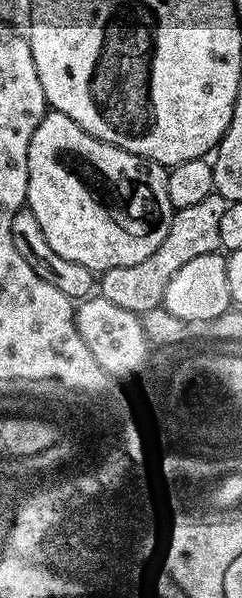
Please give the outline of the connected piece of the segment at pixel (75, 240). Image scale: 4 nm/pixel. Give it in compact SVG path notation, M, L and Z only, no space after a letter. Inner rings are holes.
M50 110L40 120L36 132L32 132L32 144L28 144L28 192L26 193L26 206L40 224L40 229L44 231L48 244L56 251L59 256L64 256L64 260L72 260L72 264L84 264L84 268L101 272L108 268L120 268L124 264L140 264L140 260L152 256L156 248L160 248L160 240L168 233L170 218L174 215L174 205L168 200L168 180L166 179L167 167L161 166L159 162L149 162L147 158L136 156L119 146L108 144L96 136L92 136L76 120L64 116L64 112Z

